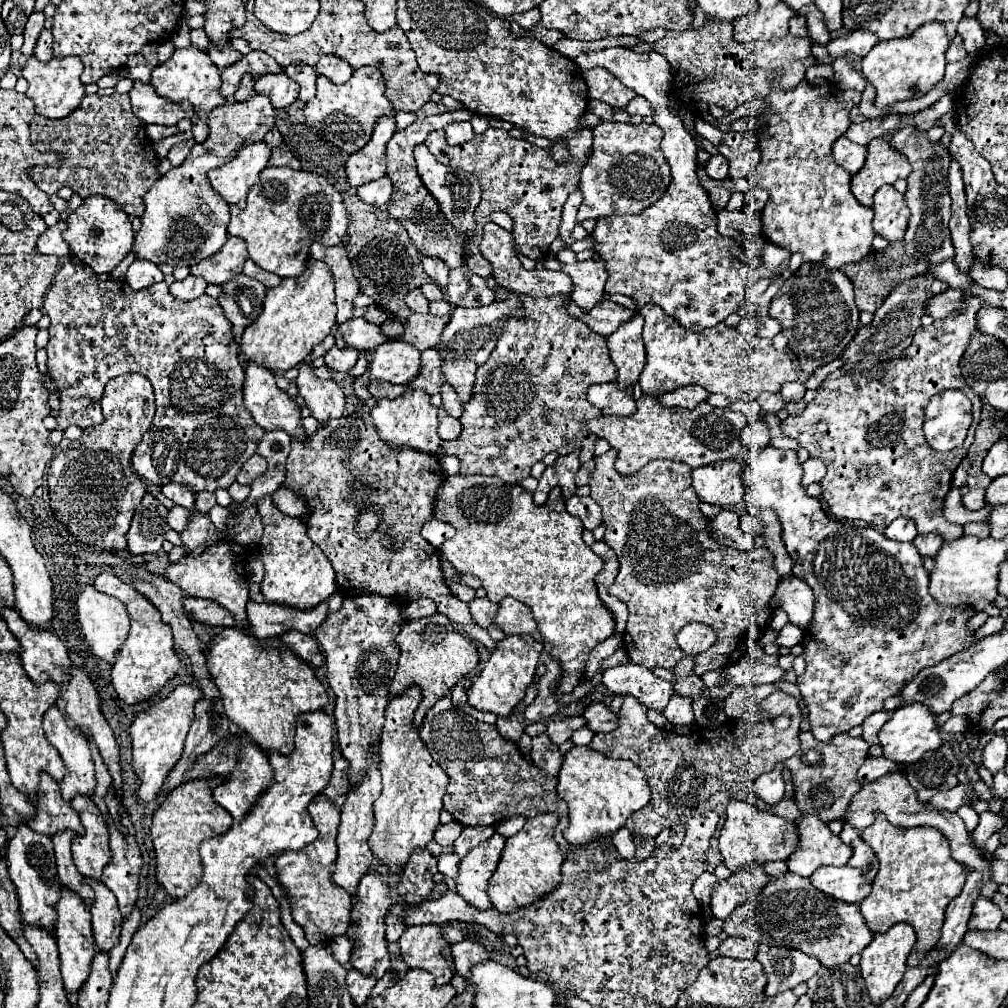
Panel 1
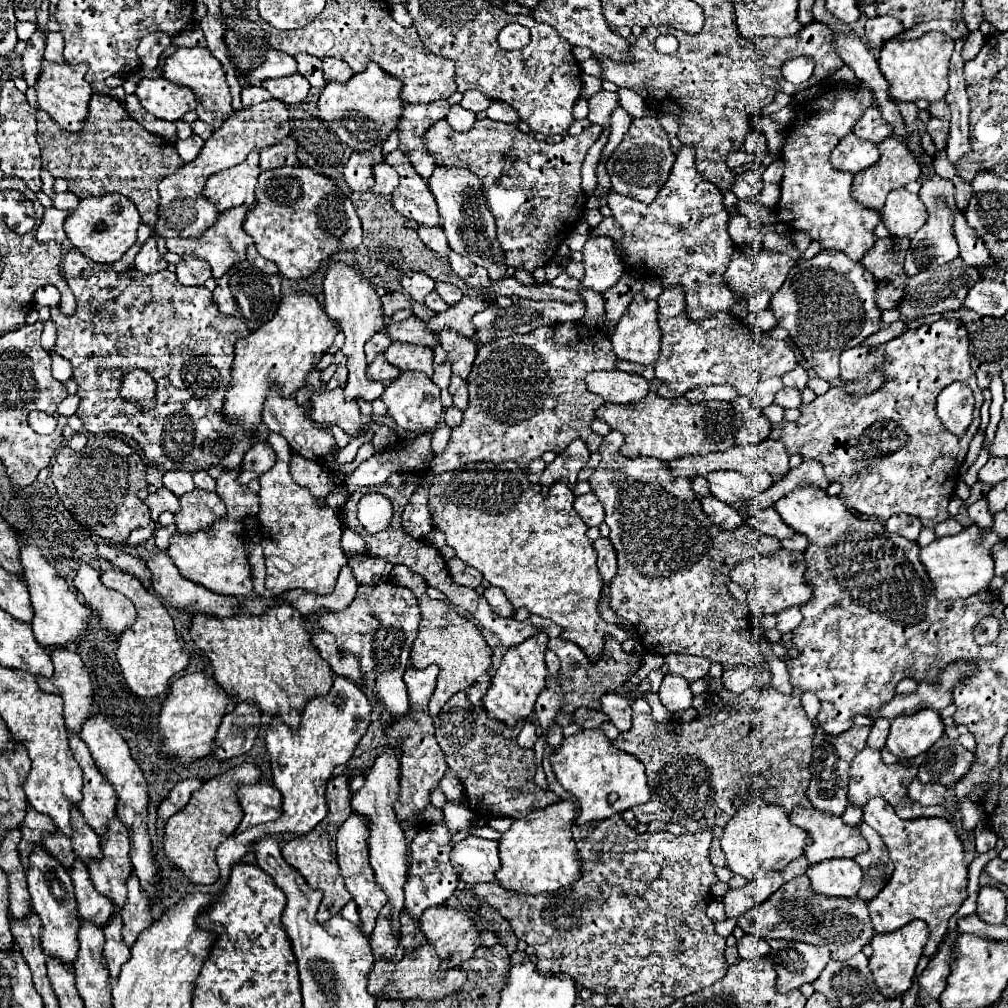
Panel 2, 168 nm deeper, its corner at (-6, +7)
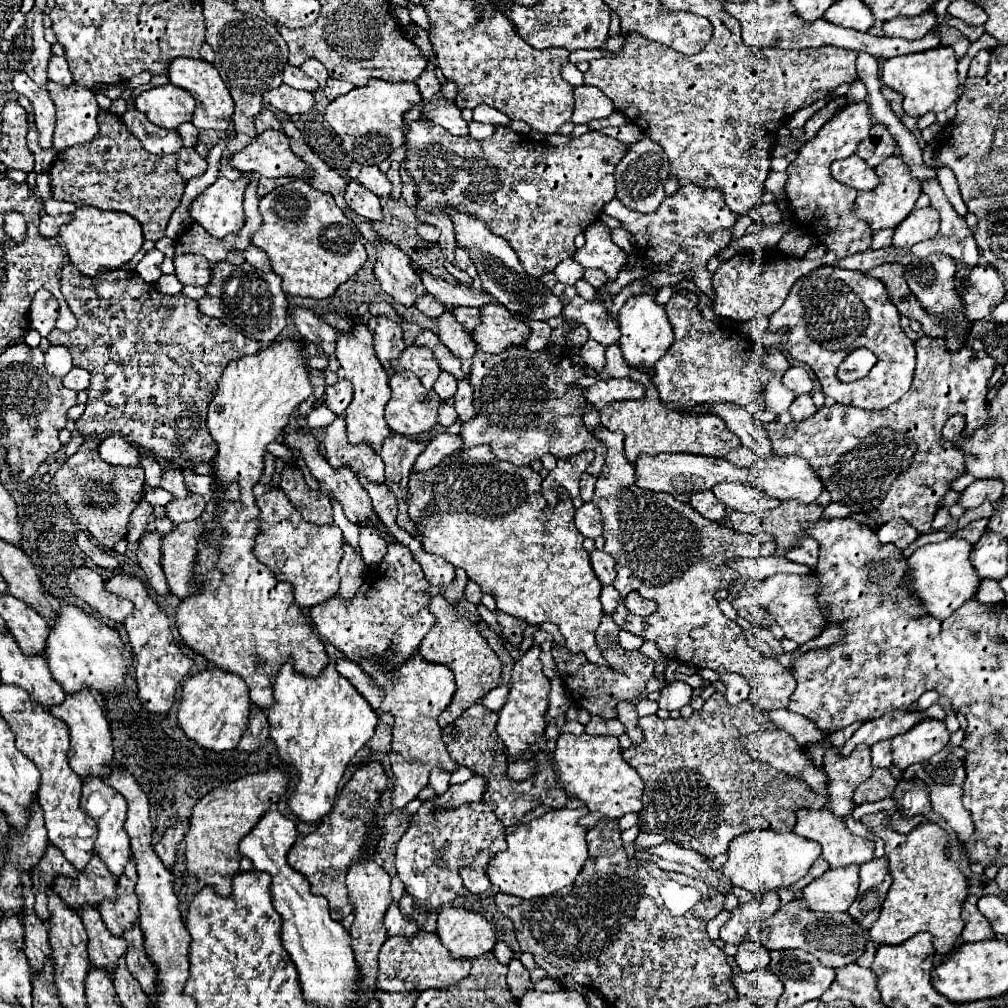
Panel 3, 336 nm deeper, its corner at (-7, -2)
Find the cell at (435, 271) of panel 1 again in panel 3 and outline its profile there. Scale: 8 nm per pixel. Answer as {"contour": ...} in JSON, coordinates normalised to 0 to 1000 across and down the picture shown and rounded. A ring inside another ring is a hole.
{"contour":[[[418,221],[418,223],[414,225],[414,231],[416,231],[422,239],[428,239],[428,241],[434,241],[434,239],[436,239],[436,233],[438,233],[438,229],[436,229],[434,225],[428,225],[428,223],[422,223],[422,221]]]}

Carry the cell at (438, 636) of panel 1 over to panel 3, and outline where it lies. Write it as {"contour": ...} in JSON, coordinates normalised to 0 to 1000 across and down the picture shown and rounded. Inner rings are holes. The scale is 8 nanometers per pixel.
{"contour":[[[432,590],[426,596],[426,608],[432,612],[432,620],[420,632],[420,636],[416,640],[416,650],[424,658],[443,660],[449,666],[451,680],[453,680],[453,686],[451,686],[447,697],[436,709],[436,719],[441,721],[443,717],[449,717],[449,713],[453,713],[463,701],[467,701],[469,697],[473,697],[483,686],[487,686],[489,682],[495,680],[497,656],[489,648],[489,644],[483,640],[483,636],[475,630],[473,620],[467,618],[463,612],[455,610],[453,604],[451,604],[451,600],[443,598],[438,590]]]}

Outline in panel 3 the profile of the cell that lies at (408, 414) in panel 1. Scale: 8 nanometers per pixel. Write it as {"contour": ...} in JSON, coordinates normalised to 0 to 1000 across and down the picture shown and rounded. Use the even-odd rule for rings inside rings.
{"contour":[[[392,370],[386,374],[386,384],[388,384],[388,396],[382,404],[382,418],[384,422],[402,434],[412,434],[416,430],[428,428],[434,420],[434,404],[438,402],[438,396],[430,386],[422,386],[416,378],[416,374],[408,370]]]}

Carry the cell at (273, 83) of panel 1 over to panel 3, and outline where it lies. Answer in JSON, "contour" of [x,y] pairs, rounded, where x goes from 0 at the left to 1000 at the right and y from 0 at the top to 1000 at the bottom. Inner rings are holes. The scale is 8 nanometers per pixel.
{"contour":[[[277,84],[275,88],[269,88],[261,92],[261,104],[271,106],[279,112],[295,114],[295,112],[305,112],[311,106],[311,92],[307,90],[297,90],[287,84]]]}

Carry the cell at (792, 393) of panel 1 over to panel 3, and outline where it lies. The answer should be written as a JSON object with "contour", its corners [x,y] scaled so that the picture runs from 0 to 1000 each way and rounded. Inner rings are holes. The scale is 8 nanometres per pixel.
{"contour":[[[787,362],[787,364],[781,366],[781,370],[777,372],[777,382],[779,382],[781,386],[789,388],[791,392],[793,392],[793,390],[803,390],[805,384],[807,384],[803,370],[801,370],[797,364],[793,364],[793,362]]]}

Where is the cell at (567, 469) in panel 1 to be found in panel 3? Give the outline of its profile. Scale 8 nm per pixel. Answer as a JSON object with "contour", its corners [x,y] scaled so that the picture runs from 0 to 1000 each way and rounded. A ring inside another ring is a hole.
{"contour":[[[578,447],[578,449],[553,457],[553,463],[537,479],[537,489],[545,503],[553,501],[553,485],[555,483],[561,483],[566,493],[574,491],[574,475],[580,469],[586,455],[588,455],[588,449]]]}

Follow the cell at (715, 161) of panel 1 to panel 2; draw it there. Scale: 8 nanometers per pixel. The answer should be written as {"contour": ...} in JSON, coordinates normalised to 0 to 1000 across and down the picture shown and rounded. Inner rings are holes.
{"contour":[[[752,167],[750,171],[746,171],[746,175],[734,175],[728,185],[726,190],[732,194],[732,198],[742,198],[742,200],[750,200],[754,190],[756,190],[756,171],[758,167]]]}

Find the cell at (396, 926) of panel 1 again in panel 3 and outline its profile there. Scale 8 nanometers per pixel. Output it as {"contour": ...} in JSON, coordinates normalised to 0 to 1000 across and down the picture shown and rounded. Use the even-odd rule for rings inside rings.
{"contour":[[[422,795],[416,801],[416,805],[408,811],[408,818],[404,826],[394,836],[392,862],[394,862],[394,870],[402,878],[402,884],[410,890],[410,898],[422,906],[428,906],[451,894],[451,890],[455,890],[459,882],[455,864],[467,858],[475,844],[485,844],[487,848],[491,848],[499,844],[499,840],[501,840],[501,818],[495,818],[495,813],[489,809],[489,801],[483,801],[483,797],[475,795],[475,797],[461,797],[453,803],[430,803],[428,795]]]}

